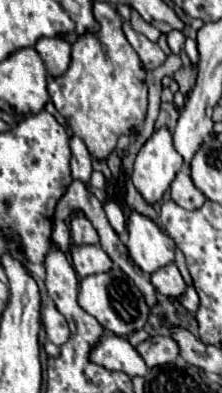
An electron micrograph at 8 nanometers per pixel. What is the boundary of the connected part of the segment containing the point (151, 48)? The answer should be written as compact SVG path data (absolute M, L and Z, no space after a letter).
M123 20L123 32L125 32L125 38L127 38L127 42L133 46L133 50L137 52L137 56L139 56L139 60L141 60L141 64L145 66L145 70L155 70L155 68L159 68L163 62L165 62L165 54L163 54L163 50L155 44L155 42L151 42L151 40L147 40L143 34L137 34L131 26L129 26L129 20Z

